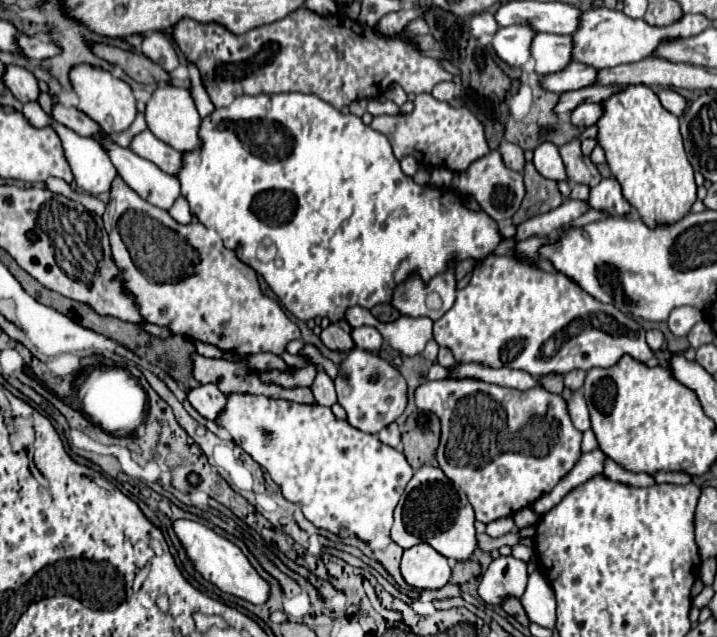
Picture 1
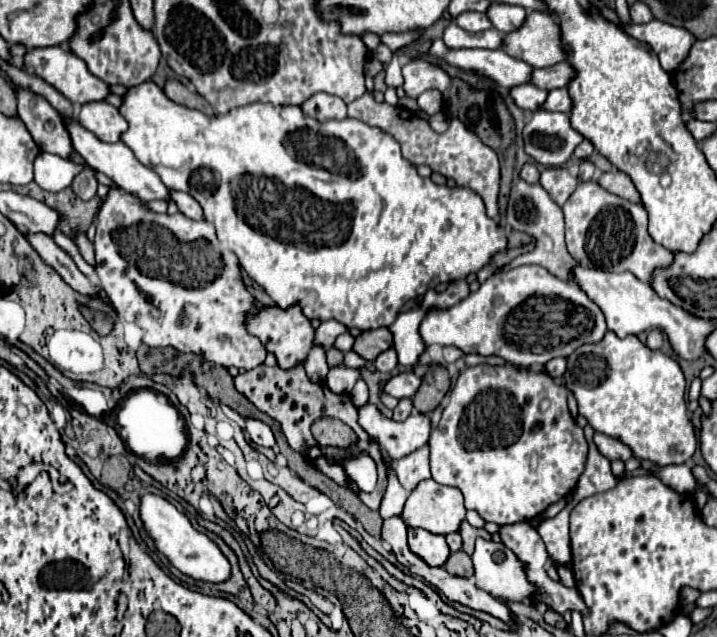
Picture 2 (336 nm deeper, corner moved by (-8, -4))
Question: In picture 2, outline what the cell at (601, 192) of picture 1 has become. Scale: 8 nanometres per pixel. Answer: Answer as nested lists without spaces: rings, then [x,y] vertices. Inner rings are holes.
[[[595,180],[581,182],[563,206],[567,250],[585,268],[607,272],[633,272],[639,280],[649,282],[657,268],[673,264],[673,252],[653,242],[647,232],[647,212],[643,204],[619,198]]]

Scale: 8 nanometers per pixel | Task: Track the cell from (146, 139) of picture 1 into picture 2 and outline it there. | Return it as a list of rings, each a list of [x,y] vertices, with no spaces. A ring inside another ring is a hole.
[[[105,100],[83,104],[79,112],[79,124],[105,142],[119,142],[121,132],[127,128],[119,110]]]

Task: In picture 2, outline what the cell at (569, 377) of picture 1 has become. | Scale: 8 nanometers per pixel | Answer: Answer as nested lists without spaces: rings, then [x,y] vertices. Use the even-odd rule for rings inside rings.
[[[553,358],[545,364],[545,372],[553,378],[561,378],[565,372],[565,358]]]

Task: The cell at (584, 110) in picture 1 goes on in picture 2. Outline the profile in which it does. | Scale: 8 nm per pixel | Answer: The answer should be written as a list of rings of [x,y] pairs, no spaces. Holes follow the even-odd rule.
[[[555,88],[549,90],[547,100],[543,102],[541,110],[557,110],[557,112],[569,112],[569,94],[565,88]]]

